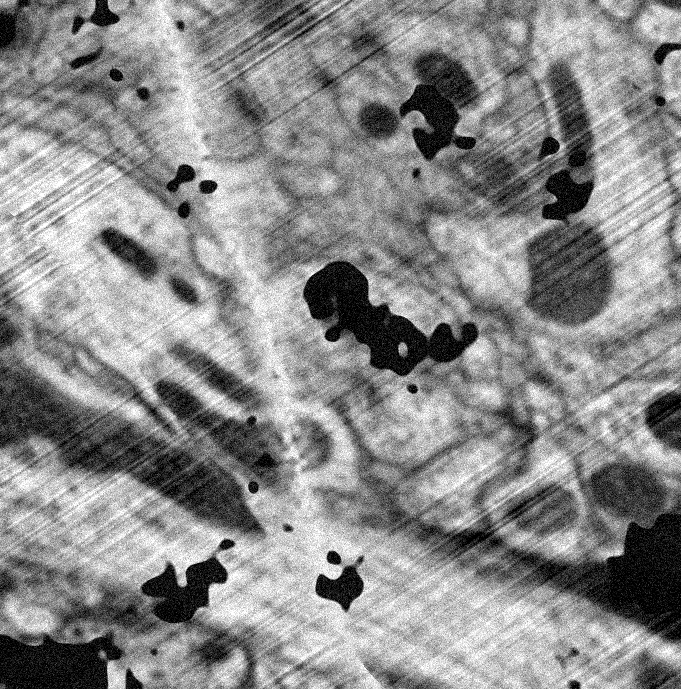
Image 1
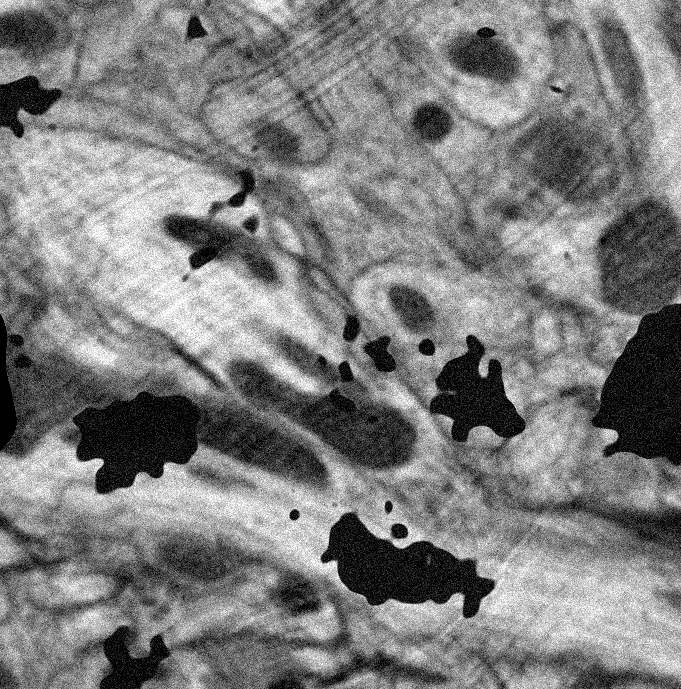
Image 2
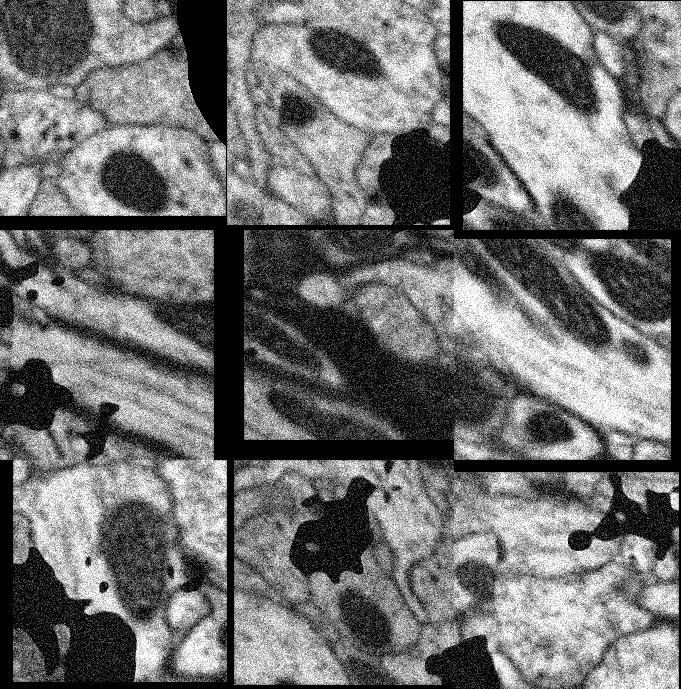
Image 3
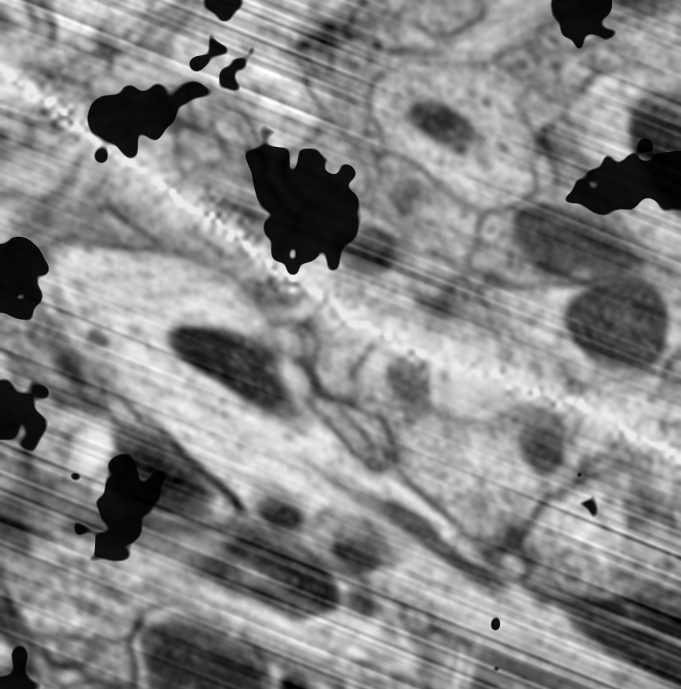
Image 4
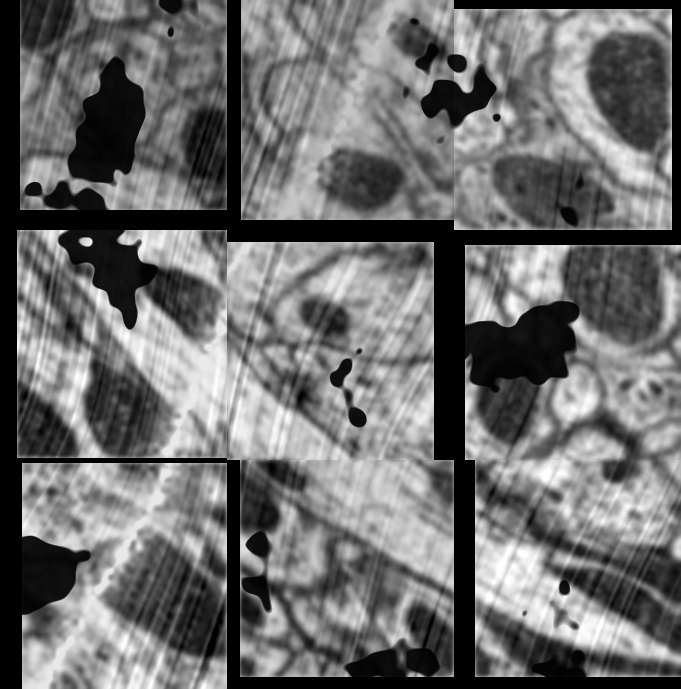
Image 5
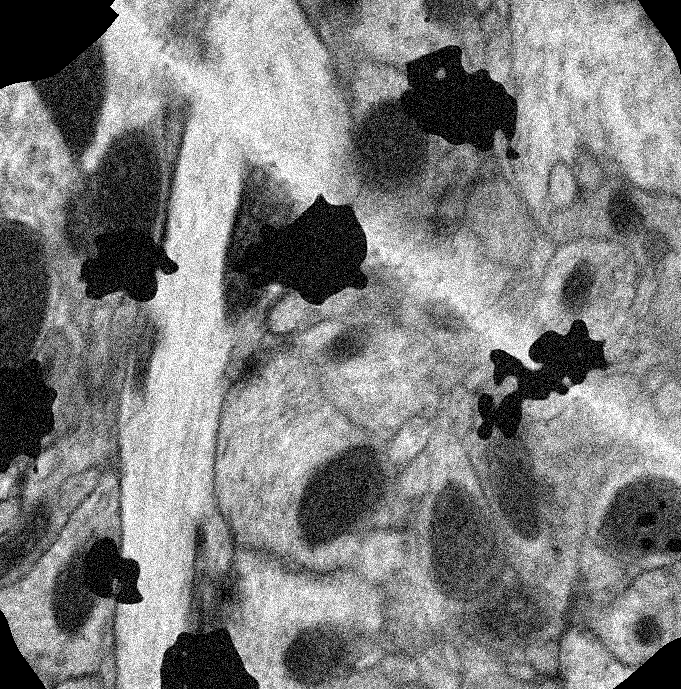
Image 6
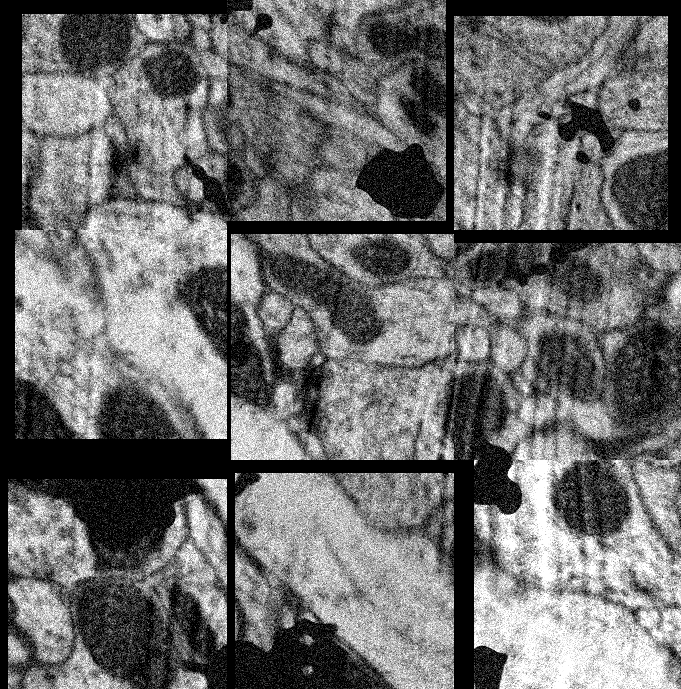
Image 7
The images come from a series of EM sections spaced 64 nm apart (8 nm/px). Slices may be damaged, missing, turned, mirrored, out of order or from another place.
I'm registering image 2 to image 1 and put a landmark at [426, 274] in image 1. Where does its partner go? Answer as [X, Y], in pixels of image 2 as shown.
[498, 278]

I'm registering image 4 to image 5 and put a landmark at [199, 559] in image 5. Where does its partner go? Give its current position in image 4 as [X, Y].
[240, 634]

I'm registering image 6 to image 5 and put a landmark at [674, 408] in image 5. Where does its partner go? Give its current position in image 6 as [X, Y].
[405, 652]

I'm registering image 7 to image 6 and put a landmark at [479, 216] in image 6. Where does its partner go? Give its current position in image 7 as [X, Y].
[304, 150]

